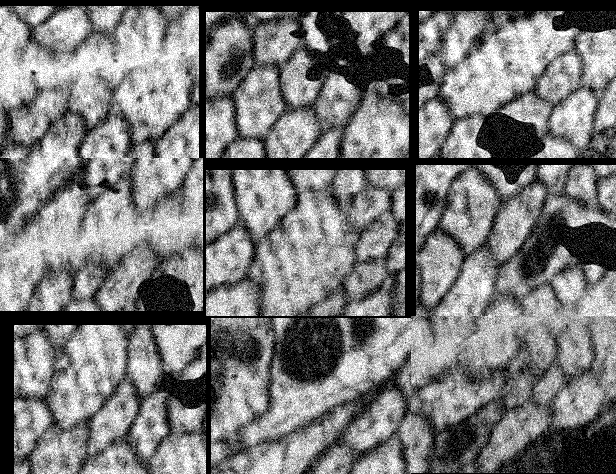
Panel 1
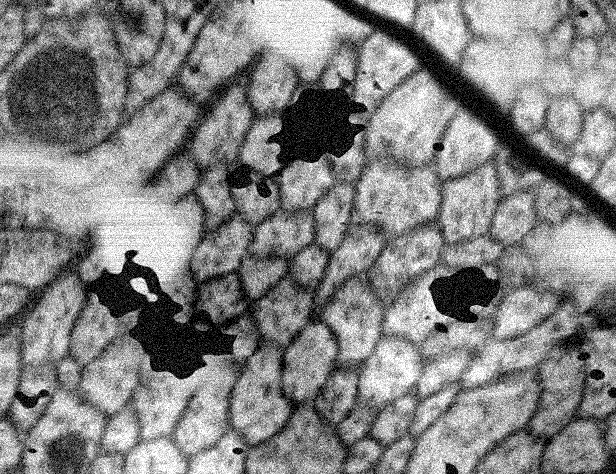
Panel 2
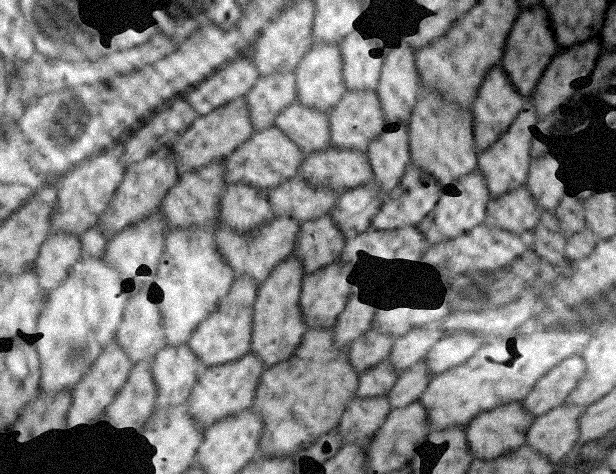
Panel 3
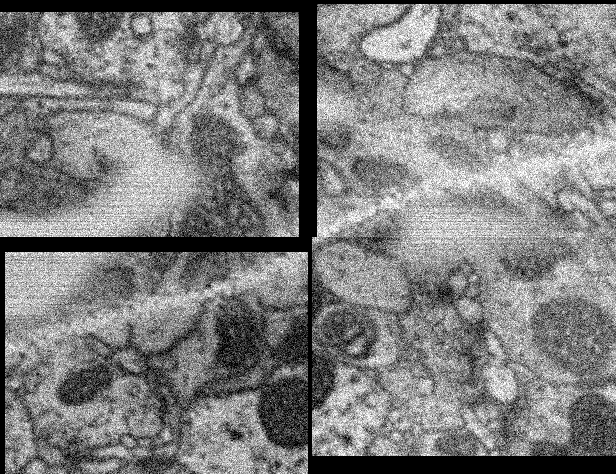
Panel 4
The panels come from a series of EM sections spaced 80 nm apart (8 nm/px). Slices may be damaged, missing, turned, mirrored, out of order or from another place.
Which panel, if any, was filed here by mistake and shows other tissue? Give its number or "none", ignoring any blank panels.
4

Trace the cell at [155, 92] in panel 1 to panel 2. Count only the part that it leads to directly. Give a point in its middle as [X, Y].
[356, 317]

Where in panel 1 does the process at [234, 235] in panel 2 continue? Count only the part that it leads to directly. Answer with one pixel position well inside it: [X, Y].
[0, 37]

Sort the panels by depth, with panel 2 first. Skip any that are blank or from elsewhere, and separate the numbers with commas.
2, 3, 1

